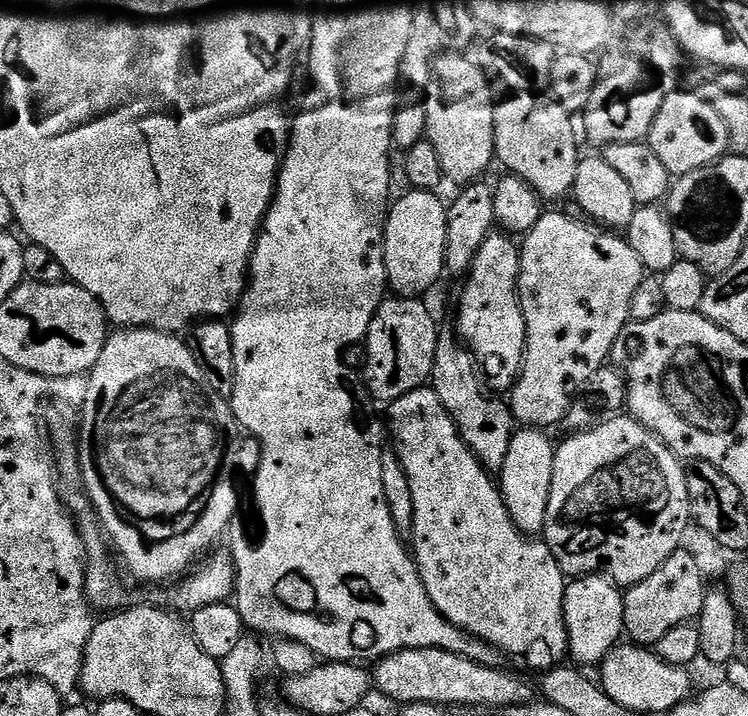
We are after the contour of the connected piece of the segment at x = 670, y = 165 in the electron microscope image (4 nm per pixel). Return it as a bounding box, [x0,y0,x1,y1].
[646,91,731,178]

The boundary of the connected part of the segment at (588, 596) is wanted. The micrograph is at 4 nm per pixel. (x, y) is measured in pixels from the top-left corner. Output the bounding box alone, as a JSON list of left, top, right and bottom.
[564,576,625,666]

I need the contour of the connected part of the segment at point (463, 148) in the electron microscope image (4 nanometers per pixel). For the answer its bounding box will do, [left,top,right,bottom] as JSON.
[423,54,497,186]

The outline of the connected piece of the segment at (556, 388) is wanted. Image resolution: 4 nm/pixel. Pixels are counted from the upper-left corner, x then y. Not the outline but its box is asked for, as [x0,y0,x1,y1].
[510,211,646,430]

